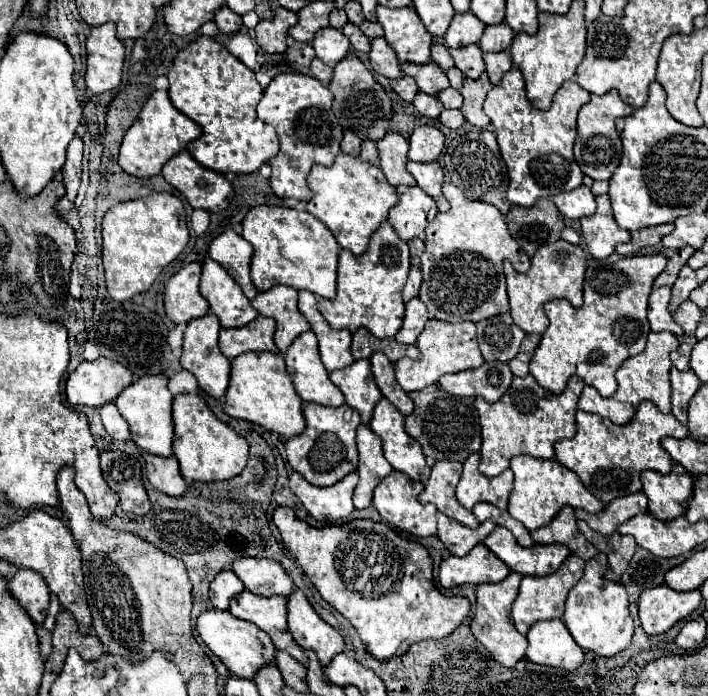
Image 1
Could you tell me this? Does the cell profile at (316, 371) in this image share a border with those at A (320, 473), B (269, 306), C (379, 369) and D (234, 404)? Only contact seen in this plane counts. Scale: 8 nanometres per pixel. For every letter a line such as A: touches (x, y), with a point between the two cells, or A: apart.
A: touches (323, 405)
B: touches (295, 338)
C: apart
D: touches (291, 378)

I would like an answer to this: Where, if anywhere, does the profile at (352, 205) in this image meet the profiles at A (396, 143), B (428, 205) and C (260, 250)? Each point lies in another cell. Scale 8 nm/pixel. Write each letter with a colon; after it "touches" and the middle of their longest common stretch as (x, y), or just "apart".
A: touches (385, 177)
B: touches (395, 205)
C: touches (325, 226)

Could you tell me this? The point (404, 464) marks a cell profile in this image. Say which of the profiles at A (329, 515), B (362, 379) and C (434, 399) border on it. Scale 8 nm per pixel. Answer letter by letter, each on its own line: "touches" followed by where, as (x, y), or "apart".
A: apart
B: touches (373, 410)
C: touches (409, 434)

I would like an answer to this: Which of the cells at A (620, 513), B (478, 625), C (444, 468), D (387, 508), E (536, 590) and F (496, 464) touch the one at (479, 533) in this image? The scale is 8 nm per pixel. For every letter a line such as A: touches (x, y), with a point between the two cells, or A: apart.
A: apart
B: apart
C: touches (457, 520)
D: touches (436, 522)
E: apart
F: apart

